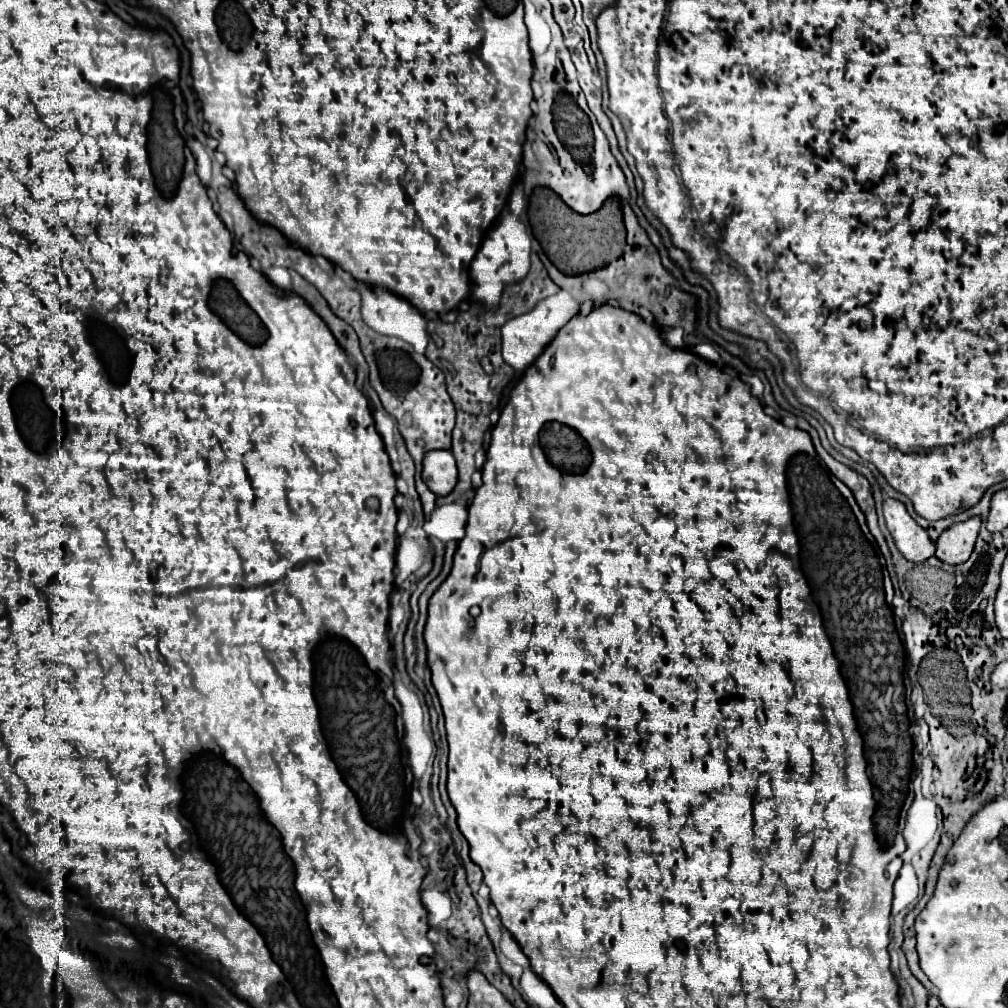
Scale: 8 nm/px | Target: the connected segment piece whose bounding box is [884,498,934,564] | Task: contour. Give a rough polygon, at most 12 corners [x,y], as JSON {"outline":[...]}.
{"outline":[[884,500],[884,518],[906,560],[934,556],[934,542],[900,500]]}

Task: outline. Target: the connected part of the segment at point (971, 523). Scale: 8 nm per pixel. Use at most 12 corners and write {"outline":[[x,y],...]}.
{"outline":[[980,518],[950,526],[936,542],[936,558],[952,566],[974,550]]}

